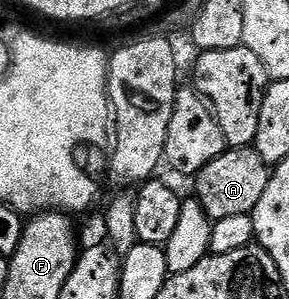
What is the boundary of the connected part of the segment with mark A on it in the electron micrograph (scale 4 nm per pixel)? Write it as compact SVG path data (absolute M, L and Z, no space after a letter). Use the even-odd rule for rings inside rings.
M226 148L219 159L211 159L203 171L199 171L192 182L195 200L203 207L203 211L212 222L228 219L234 215L250 215L263 199L263 191L267 191L267 183L271 176L271 166L257 154L257 150Z

